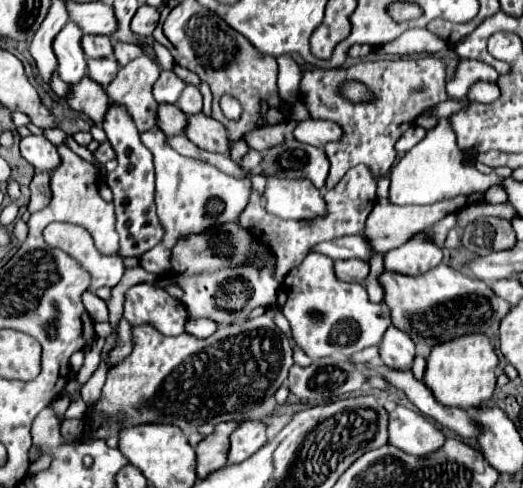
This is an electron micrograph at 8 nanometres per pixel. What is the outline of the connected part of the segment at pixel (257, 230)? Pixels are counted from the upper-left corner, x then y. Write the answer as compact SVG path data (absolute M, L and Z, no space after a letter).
M358 164L350 168L334 188L326 190L326 216L318 216L314 220L282 220L264 210L262 196L252 188L250 202L240 214L240 224L272 250L278 264L276 280L282 282L284 276L306 258L306 254L314 244L348 236L348 234L360 234L374 202L376 202L376 176L370 172L370 168Z

